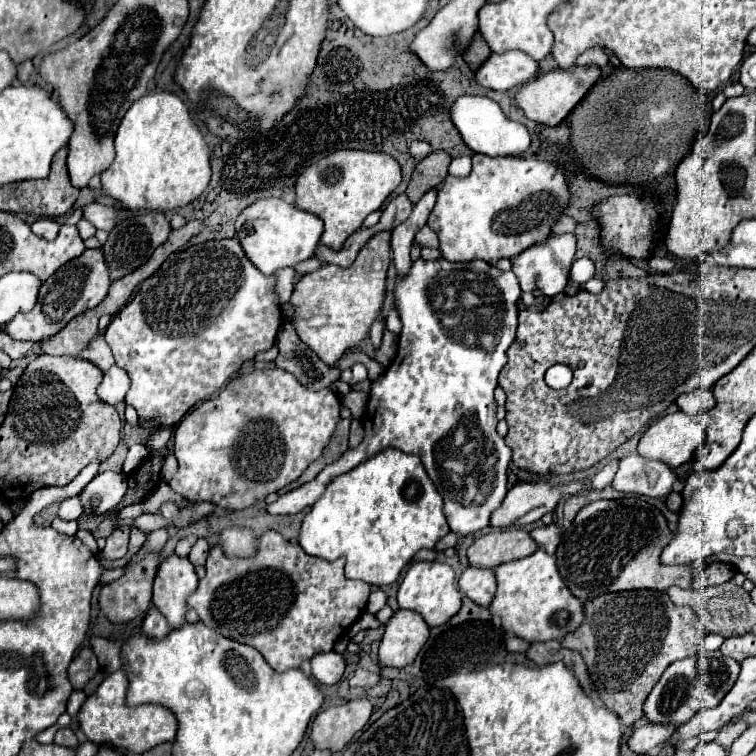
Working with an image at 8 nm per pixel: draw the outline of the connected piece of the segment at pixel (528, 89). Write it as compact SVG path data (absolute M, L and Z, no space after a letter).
M574 66L570 70L552 70L522 86L516 92L516 104L518 108L522 108L528 120L534 120L546 126L558 126L572 112L572 108L584 98L584 94L592 88L592 84L598 78L600 78L598 66Z

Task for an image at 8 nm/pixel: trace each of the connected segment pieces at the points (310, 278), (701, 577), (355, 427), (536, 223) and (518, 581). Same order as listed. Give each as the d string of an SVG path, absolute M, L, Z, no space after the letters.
M390 230L374 234L364 248L360 248L356 260L348 266L326 264L316 272L304 274L290 298L296 308L294 328L304 344L314 350L322 362L334 366L344 352L356 348L368 334L382 312L386 296L386 270L390 262Z
M714 562L710 566L704 566L704 570L696 576L694 580L694 588L706 588L706 586L716 586L716 584L724 584L734 576L734 566L726 564L726 562Z
M352 420L352 428L350 428L350 448L356 448L364 438L364 430L360 420Z
M474 154L472 156L472 172L468 178L454 178L448 176L438 192L436 214L432 210L428 218L428 226L440 238L440 252L450 262L470 262L470 260L484 260L484 262L498 262L502 258L514 260L526 248L534 244L542 244L550 234L554 222L564 216L566 204L570 204L570 186L562 172L562 168L554 162L544 162L536 158L524 156L506 156L506 158L488 158Z
M536 550L528 558L512 560L496 570L498 590L490 604L492 616L500 618L504 630L512 630L516 636L528 642L548 642L562 640L566 634L574 632L584 620L582 602L566 588L554 556L544 550Z

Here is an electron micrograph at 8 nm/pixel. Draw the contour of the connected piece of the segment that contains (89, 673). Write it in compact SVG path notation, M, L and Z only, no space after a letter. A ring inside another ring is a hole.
M82 646L68 668L68 678L76 690L84 688L84 684L98 672L98 660L90 646Z

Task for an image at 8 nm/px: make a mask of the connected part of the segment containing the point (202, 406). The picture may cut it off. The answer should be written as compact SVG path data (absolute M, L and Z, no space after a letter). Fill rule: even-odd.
M282 368L252 370L250 374L236 376L224 384L212 398L200 402L190 410L174 432L174 456L178 460L178 472L174 474L170 488L190 502L212 502L228 510L248 508L252 502L266 498L272 492L298 480L300 474L322 456L328 446L334 428L340 422L342 400L330 388L310 390L302 388L290 372Z

